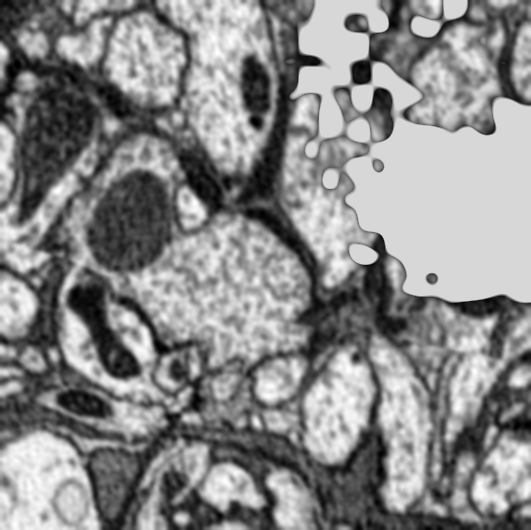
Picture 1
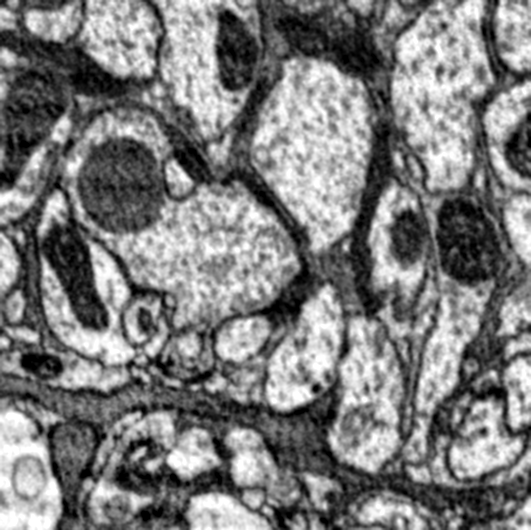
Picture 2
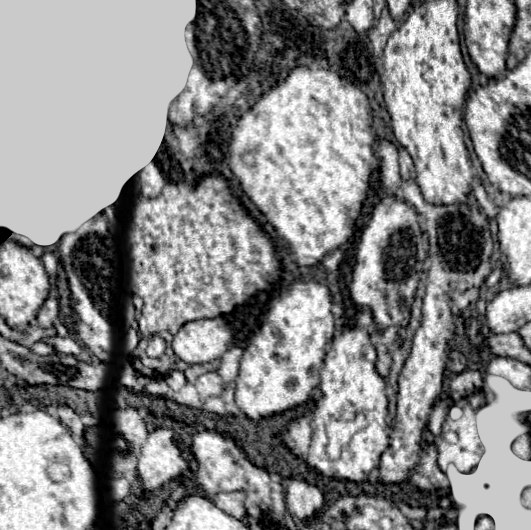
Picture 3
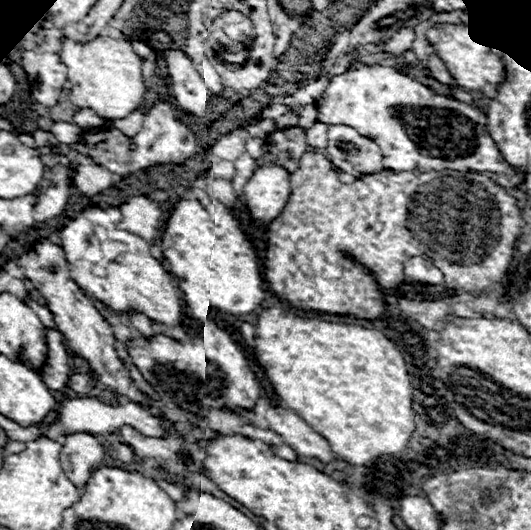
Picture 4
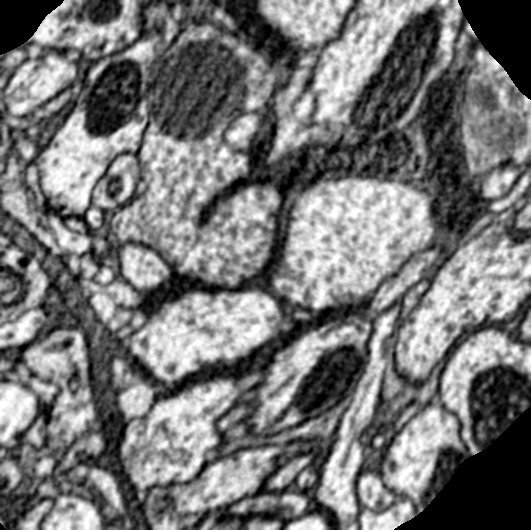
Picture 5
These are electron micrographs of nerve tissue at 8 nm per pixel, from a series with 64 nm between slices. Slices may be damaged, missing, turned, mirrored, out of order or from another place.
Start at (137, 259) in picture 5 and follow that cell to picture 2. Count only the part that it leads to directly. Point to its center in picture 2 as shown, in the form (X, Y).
(243, 337)

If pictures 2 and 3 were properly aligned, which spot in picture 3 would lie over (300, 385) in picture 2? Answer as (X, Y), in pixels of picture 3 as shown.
(280, 390)

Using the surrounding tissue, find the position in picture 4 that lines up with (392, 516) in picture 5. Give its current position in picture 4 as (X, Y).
(57, 475)

